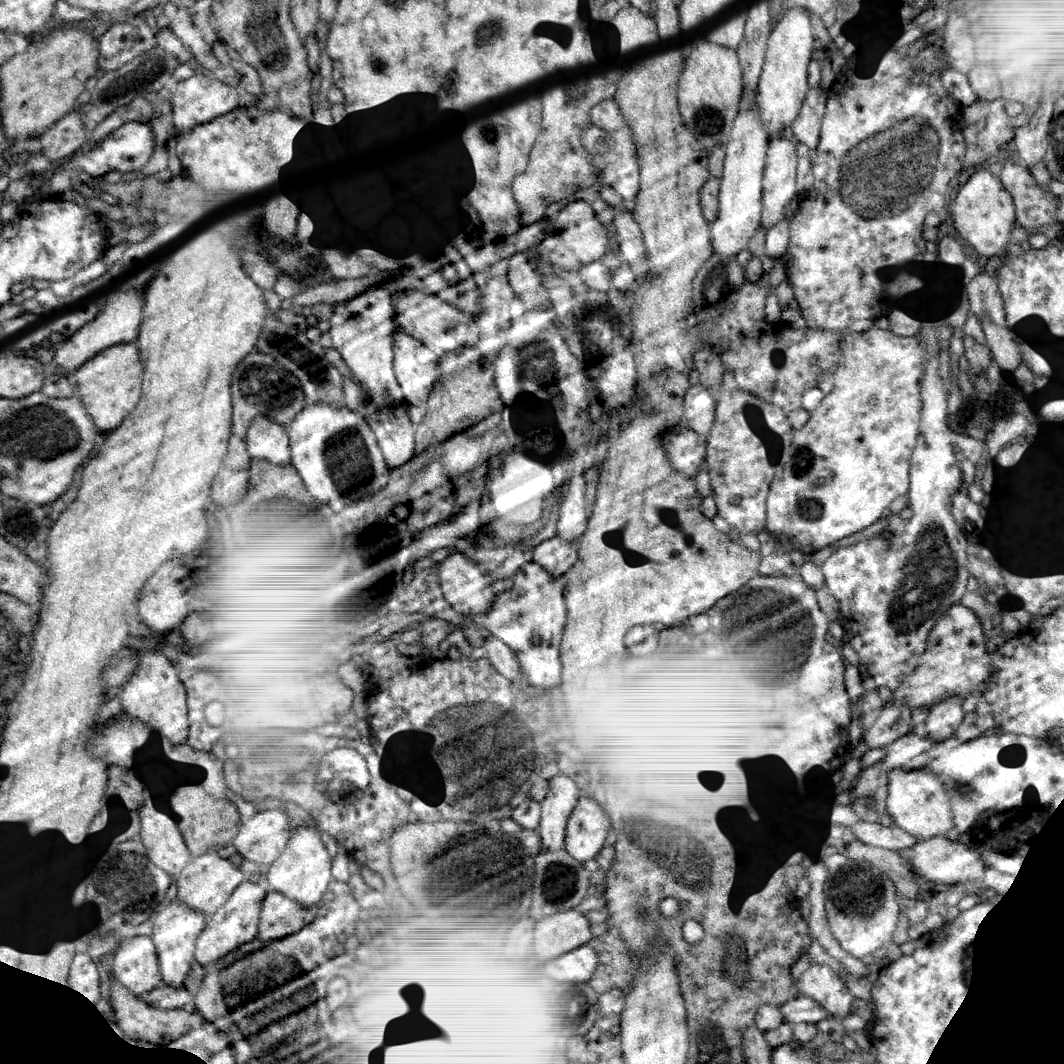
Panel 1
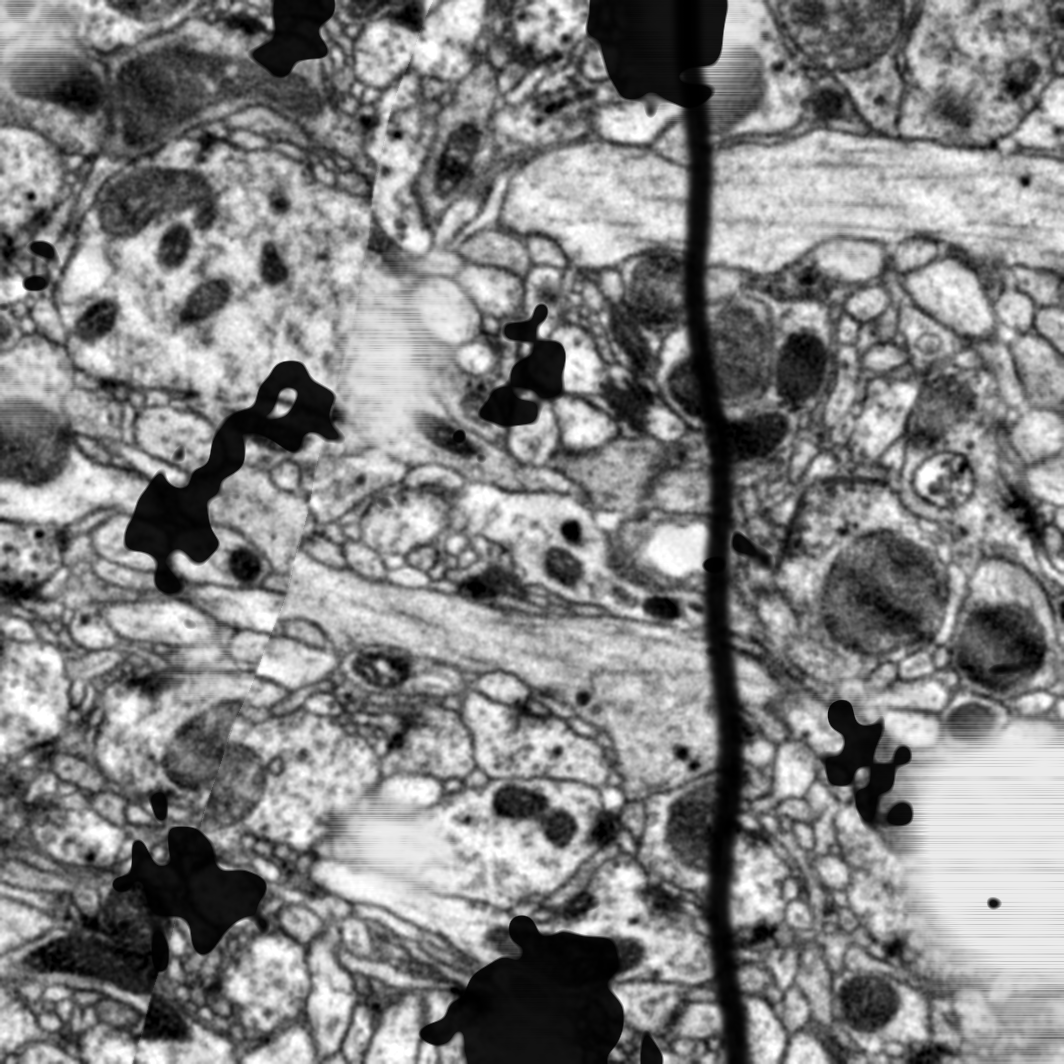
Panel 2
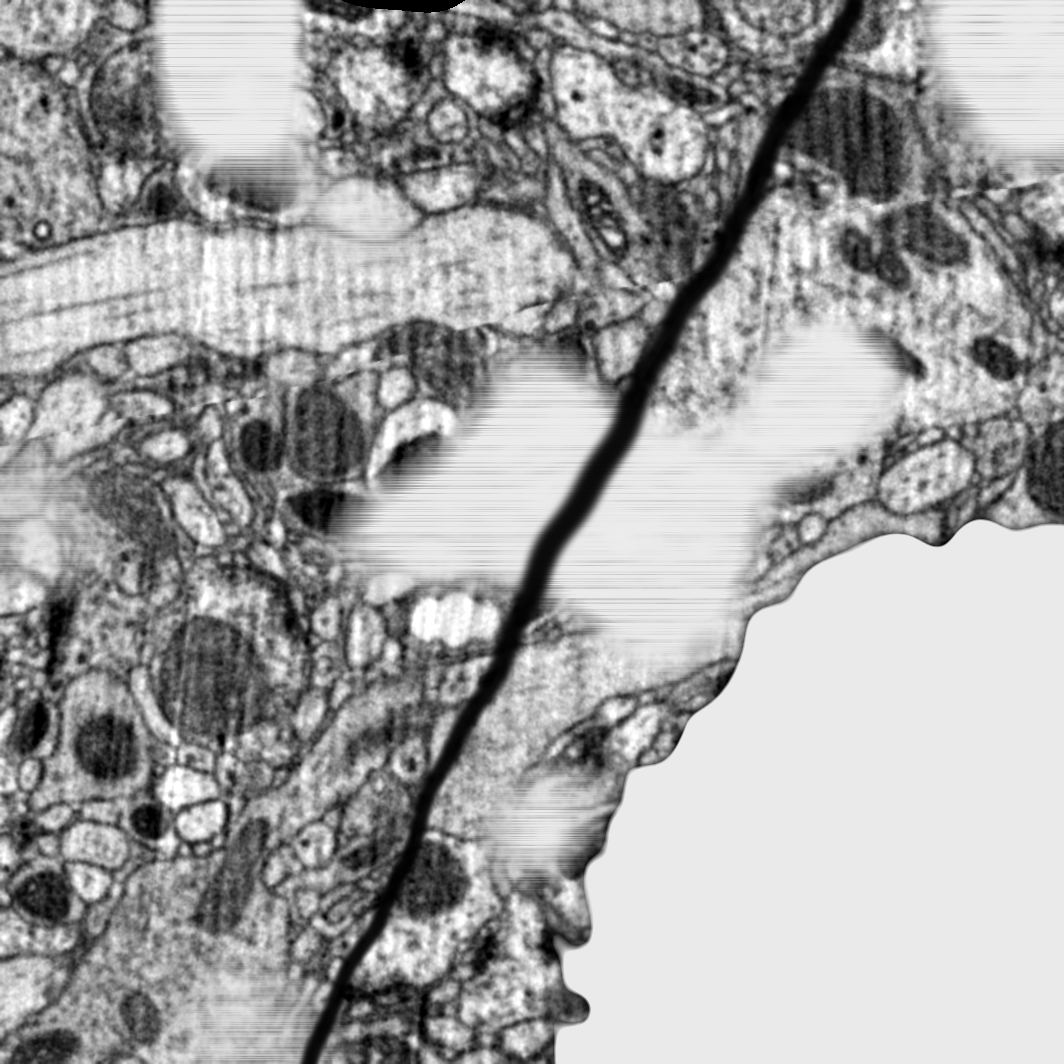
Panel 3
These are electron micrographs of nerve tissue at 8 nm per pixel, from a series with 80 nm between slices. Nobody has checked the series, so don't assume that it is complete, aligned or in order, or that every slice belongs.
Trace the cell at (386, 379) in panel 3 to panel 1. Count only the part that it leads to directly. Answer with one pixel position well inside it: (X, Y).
(267, 440)

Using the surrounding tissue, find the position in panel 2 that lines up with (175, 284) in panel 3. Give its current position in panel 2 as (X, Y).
(835, 193)

